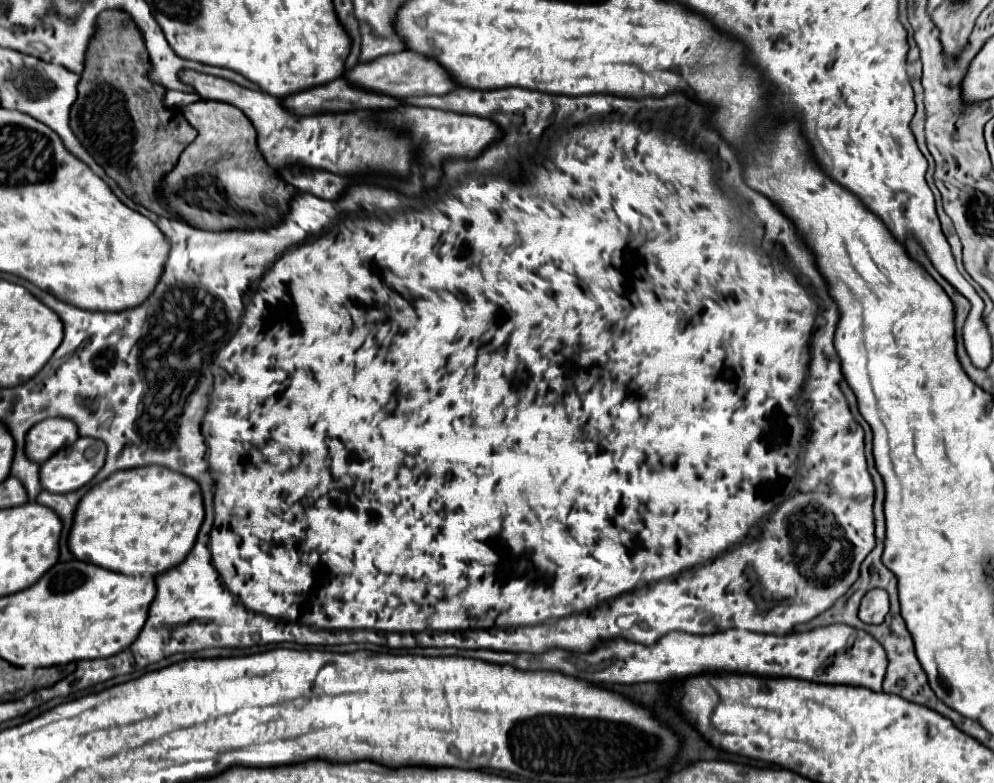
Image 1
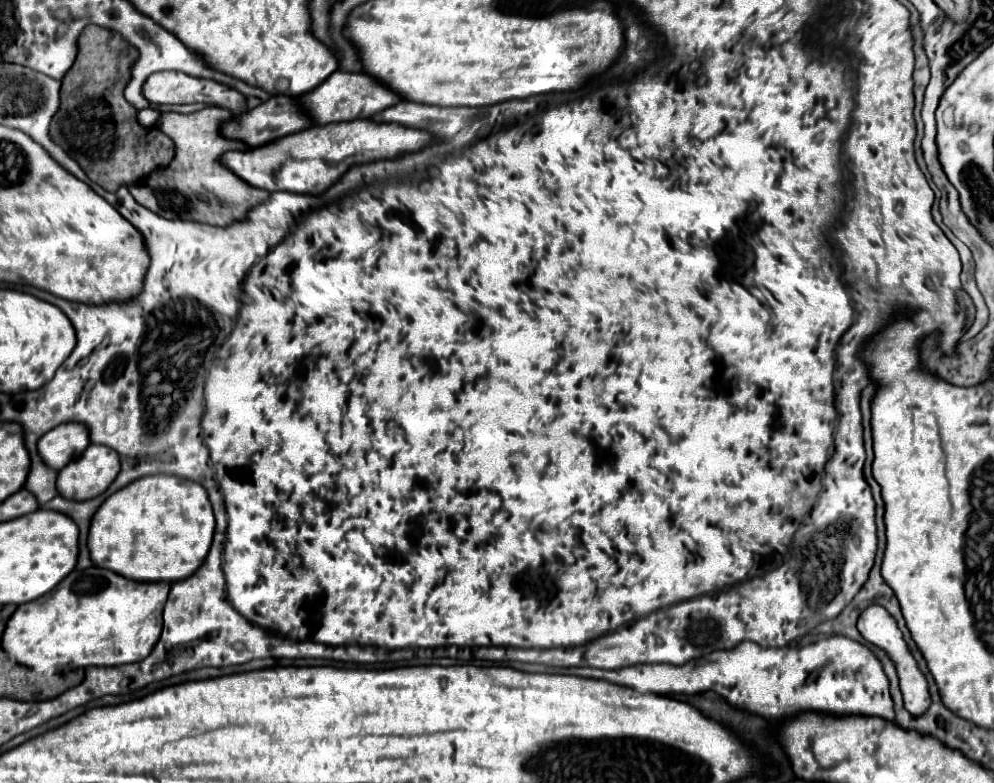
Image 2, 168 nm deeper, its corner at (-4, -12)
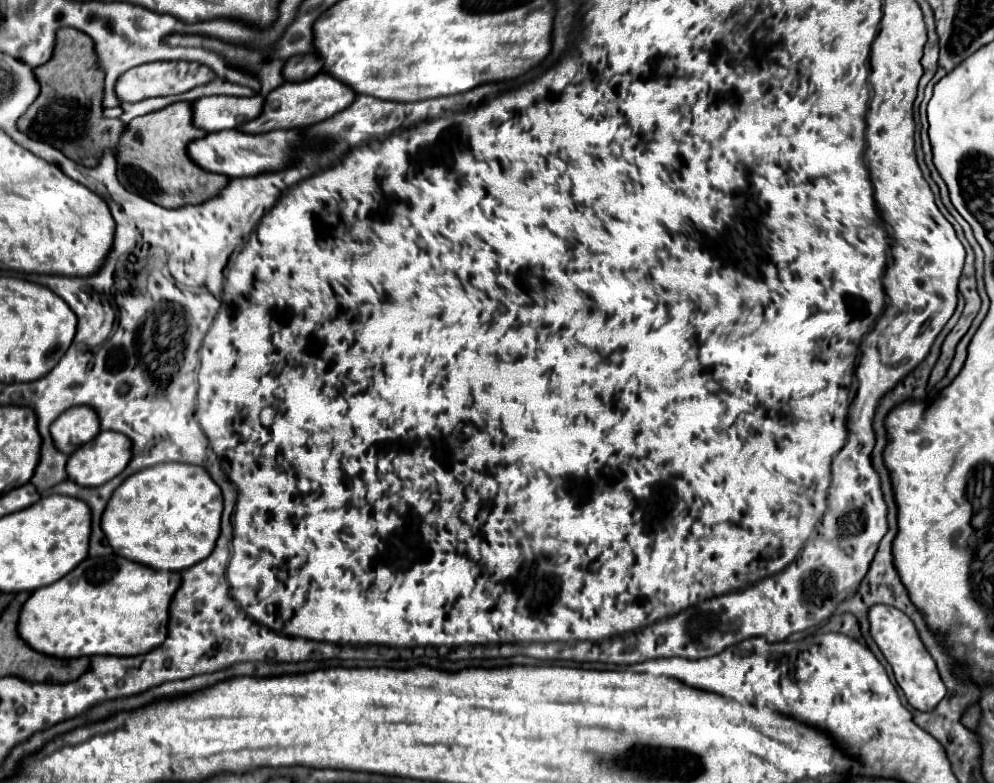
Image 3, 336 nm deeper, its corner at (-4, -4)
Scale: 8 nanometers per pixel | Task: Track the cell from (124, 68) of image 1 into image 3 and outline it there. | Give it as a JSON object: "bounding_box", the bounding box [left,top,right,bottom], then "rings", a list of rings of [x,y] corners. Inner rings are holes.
{"bounding_box":[17,28,125,166],"rings":[[[61,28],[61,30],[57,30],[57,42],[55,42],[53,56],[45,64],[33,68],[33,74],[35,74],[39,86],[41,86],[41,92],[39,92],[37,100],[27,108],[25,116],[21,116],[17,120],[17,128],[21,132],[25,132],[31,138],[37,138],[37,140],[43,140],[43,142],[55,146],[57,150],[61,150],[65,156],[69,156],[71,160],[75,160],[79,164],[83,164],[83,160],[85,160],[89,166],[97,164],[103,148],[111,148],[111,150],[117,148],[117,140],[119,140],[125,124],[121,124],[119,120],[103,118],[103,108],[101,108],[103,72],[95,64],[93,40],[89,40],[89,36],[85,36],[83,32],[77,32],[75,28]],[[83,144],[89,146],[89,154],[91,154],[89,158],[85,158]]]}

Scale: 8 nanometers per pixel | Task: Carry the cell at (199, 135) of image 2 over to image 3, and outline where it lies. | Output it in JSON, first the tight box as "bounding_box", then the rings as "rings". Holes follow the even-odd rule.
{"bounding_box":[117,102,229,208],"rings":[[[175,102],[161,110],[133,118],[117,144],[117,178],[133,194],[139,194],[163,208],[181,208],[185,204],[201,204],[219,194],[229,178],[209,174],[193,164],[185,152],[189,140],[201,138],[205,132],[191,122],[189,102]]]}

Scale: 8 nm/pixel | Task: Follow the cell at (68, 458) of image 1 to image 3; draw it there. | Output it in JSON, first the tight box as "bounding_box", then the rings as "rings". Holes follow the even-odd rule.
{"bounding_box":[67,432,131,486],"rings":[[[99,432],[97,437],[87,444],[83,444],[77,452],[73,452],[69,456],[67,462],[67,474],[69,480],[81,484],[81,486],[101,486],[105,482],[109,482],[111,478],[115,478],[117,474],[121,474],[125,470],[125,466],[131,460],[131,440],[125,434],[117,434],[117,432]]]}

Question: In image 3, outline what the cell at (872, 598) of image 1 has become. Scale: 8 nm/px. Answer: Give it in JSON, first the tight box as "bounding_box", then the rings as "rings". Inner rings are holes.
{"bounding_box":[869,604,945,712],"rings":[[[877,604],[877,608],[869,610],[869,624],[871,624],[871,636],[877,642],[883,656],[887,658],[887,662],[891,664],[895,680],[905,692],[907,702],[921,712],[933,710],[935,704],[941,702],[941,698],[945,696],[945,686],[939,678],[939,672],[931,654],[927,652],[925,644],[921,642],[915,630],[915,624],[901,610],[885,608],[883,604]]]}

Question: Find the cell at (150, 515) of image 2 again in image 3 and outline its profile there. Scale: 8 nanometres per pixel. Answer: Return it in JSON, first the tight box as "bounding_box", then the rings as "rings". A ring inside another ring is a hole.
{"bounding_box":[101,462,221,572],"rings":[[[169,462],[129,476],[113,492],[103,512],[101,528],[115,554],[155,570],[181,572],[213,552],[219,538],[221,512],[221,488],[205,468]]]}

